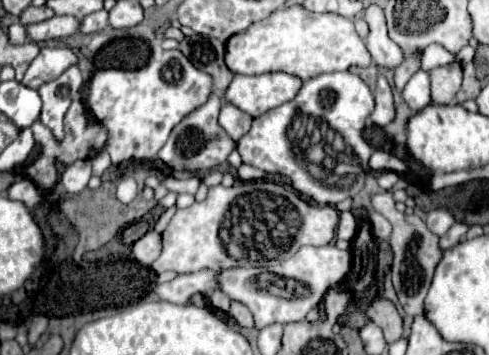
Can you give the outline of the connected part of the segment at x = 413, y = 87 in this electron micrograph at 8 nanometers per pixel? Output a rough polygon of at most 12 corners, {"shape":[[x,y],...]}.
{"shape":[[417,71],[403,89],[413,111],[431,103],[429,73]]}

